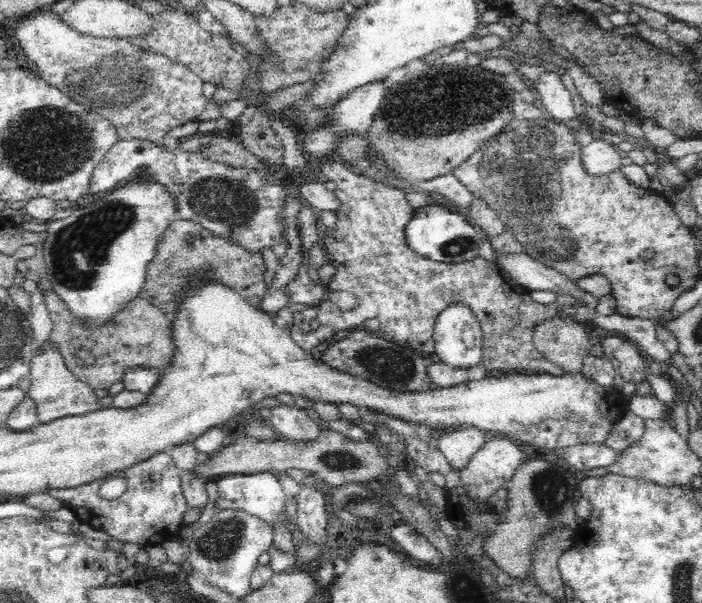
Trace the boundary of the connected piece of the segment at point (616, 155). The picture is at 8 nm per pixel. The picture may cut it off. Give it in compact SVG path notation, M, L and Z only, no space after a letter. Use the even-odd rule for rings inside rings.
M594 139L583 147L583 161L590 173L603 173L620 166L624 154L614 142Z

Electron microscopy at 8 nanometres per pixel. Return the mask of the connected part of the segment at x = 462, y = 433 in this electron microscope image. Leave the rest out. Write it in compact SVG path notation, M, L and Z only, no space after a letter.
M472 427L445 431L438 438L438 448L452 465L463 467L490 433Z

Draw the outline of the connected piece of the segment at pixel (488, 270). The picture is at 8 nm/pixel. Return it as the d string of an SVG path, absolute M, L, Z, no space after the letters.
M340 159L335 161L328 161L326 163L322 163L317 167L318 170L322 170L322 172L328 177L328 180L334 180L336 182L335 193L338 195L338 199L342 201L342 206L360 206L360 214L358 214L358 208L352 212L352 210L343 210L344 214L337 214L338 221L334 226L334 229L328 231L325 235L324 243L326 244L326 248L328 249L329 256L331 256L331 261L336 264L338 267L338 274L332 278L327 287L330 290L347 290L352 292L358 298L358 306L351 310L341 310L334 302L330 300L326 300L319 305L313 305L314 310L316 310L316 316L314 316L315 320L314 324L308 332L303 332L295 328L294 322L290 322L288 324L289 331L292 335L292 339L300 345L300 347L309 351L314 346L317 346L319 343L324 342L328 337L332 336L335 332L338 332L342 329L352 329L358 326L363 326L364 321L367 318L376 318L379 320L379 330L378 333L382 336L386 336L391 340L396 341L398 344L414 349L420 354L426 355L428 357L432 357L433 355L433 334L434 334L434 326L436 326L436 320L438 320L438 316L444 312L444 310L451 308L451 306L467 306L467 310L471 312L471 314L477 318L481 328L481 335L483 338L483 365L488 371L488 373L511 373L514 372L532 372L532 373L556 373L561 372L562 367L554 362L550 362L547 358L544 358L539 350L535 349L533 345L531 334L531 326L540 318L547 317L548 315L553 315L556 310L558 310L559 306L555 302L548 302L548 304L541 304L540 302L536 302L534 298L532 298L532 291L530 288L522 286L520 283L516 282L512 275L508 274L499 263L492 262L490 258L484 258L484 256L476 255L474 258L467 260L466 262L461 262L458 265L453 264L444 264L443 262L436 262L430 260L429 258L424 257L424 255L420 255L420 253L416 252L416 250L412 249L407 241L406 230L408 224L412 221L412 218L415 218L415 212L417 211L414 208L414 205L410 203L410 199L408 199L409 189L402 189L400 187L395 187L394 185L388 185L386 183L381 183L378 181L374 181L370 176L366 176L366 174L360 174L352 167L348 167L344 165Z

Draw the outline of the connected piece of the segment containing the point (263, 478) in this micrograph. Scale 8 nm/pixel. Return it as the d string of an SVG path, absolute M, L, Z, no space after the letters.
M274 471L255 472L254 474L232 473L223 474L216 479L218 486L218 507L242 507L260 517L272 519L276 524L279 514L284 514L285 494L278 479L278 473Z

